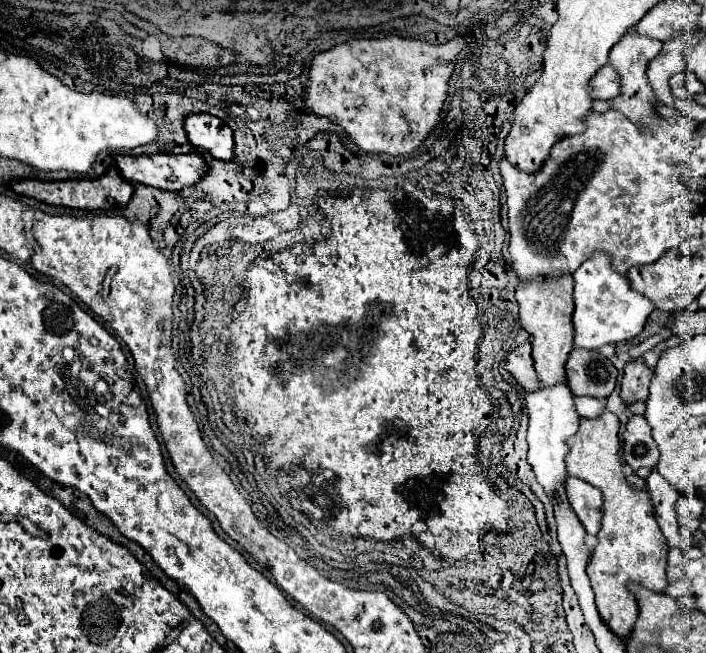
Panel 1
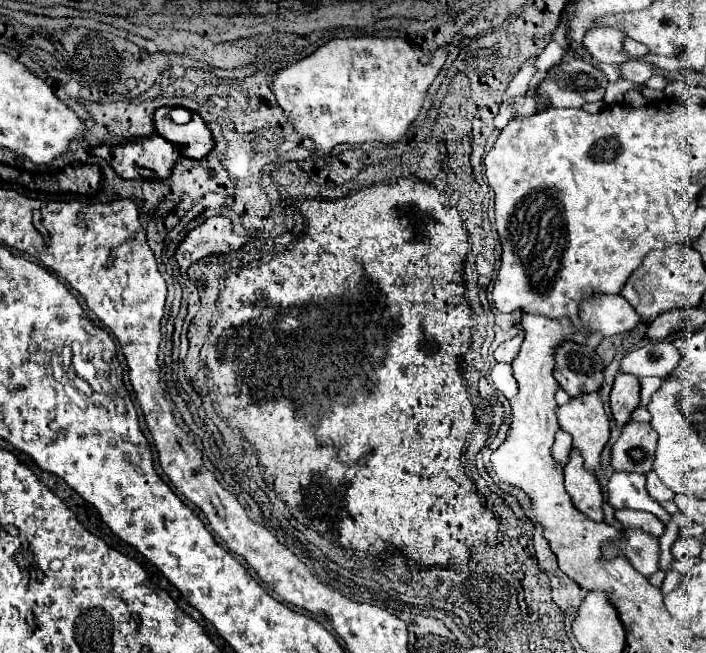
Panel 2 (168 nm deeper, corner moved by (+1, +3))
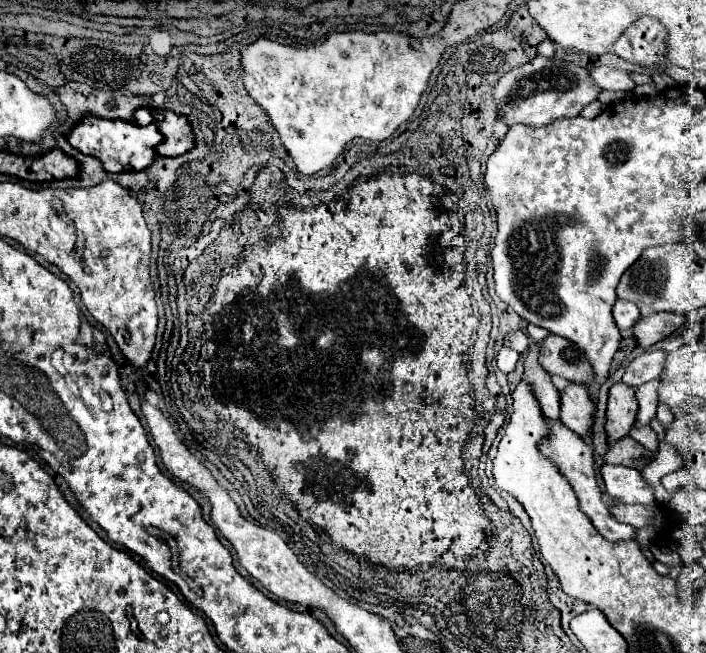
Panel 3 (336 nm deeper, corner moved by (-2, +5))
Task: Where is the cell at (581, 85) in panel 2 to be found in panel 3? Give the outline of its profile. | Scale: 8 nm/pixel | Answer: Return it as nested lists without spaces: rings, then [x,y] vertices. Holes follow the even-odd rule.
[[[536,56],[532,62],[522,64],[506,72],[494,88],[494,104],[500,118],[506,126],[526,124],[526,126],[544,126],[558,118],[578,116],[584,106],[596,100],[598,88],[588,78],[588,70],[564,60]]]

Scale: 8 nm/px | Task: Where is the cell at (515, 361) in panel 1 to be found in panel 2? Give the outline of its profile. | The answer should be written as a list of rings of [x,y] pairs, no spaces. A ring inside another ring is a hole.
[[[523,334],[503,342],[497,350],[495,350],[495,360],[497,362],[505,362],[505,364],[511,364],[515,358],[517,358],[517,352],[521,350],[521,342],[523,342]]]

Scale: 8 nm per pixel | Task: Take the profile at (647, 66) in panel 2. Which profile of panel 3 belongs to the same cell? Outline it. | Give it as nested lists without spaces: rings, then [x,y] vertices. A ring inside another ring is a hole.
[[[608,66],[590,68],[590,78],[594,86],[598,86],[600,90],[614,90],[614,92],[634,90],[634,82],[630,80],[628,72],[618,70],[618,68],[608,68]]]

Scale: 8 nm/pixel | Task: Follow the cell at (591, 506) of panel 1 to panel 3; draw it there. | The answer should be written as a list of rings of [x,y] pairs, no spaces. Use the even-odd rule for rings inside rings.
[[[548,420],[548,434],[544,440],[540,440],[540,454],[544,454],[546,458],[554,460],[554,464],[558,466],[560,474],[570,482],[570,486],[574,488],[576,492],[576,498],[580,502],[580,510],[590,518],[590,522],[594,524],[594,528],[610,542],[622,542],[622,540],[636,540],[636,530],[628,524],[620,524],[616,522],[606,504],[602,502],[602,492],[598,488],[598,482],[596,482],[596,472],[594,472],[594,456],[592,456],[592,448],[572,430],[564,428],[562,422],[558,420]]]

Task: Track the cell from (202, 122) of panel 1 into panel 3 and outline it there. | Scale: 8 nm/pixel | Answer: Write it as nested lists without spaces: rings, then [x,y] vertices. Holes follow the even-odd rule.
[[[138,108],[134,112],[134,122],[138,126],[156,124],[160,134],[164,134],[166,142],[156,146],[156,154],[160,156],[180,156],[194,148],[194,132],[184,116],[176,116],[168,110],[154,110],[154,108]]]

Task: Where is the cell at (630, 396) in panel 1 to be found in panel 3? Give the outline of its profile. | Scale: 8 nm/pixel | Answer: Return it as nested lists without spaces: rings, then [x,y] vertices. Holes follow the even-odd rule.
[[[618,382],[610,388],[608,396],[608,410],[606,410],[606,436],[610,442],[616,442],[628,436],[632,422],[636,420],[638,400],[634,396],[634,388]]]

